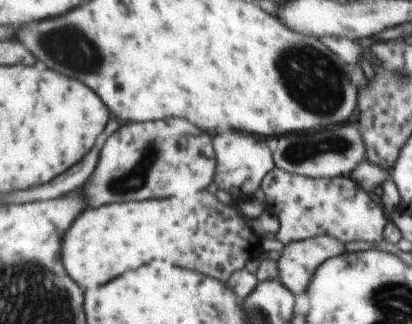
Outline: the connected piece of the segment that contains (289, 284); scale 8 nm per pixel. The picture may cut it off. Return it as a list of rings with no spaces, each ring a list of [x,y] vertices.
[[[328,235],[288,243],[276,261],[279,269],[277,279],[293,295],[303,293],[316,269],[326,259],[345,252],[343,245]]]

